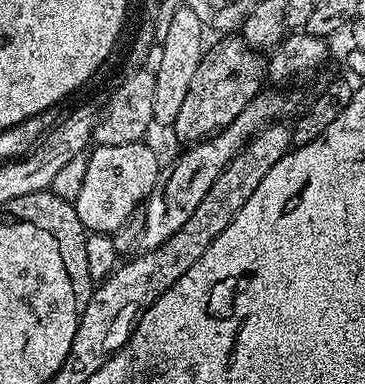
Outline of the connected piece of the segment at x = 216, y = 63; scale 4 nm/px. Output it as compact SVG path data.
M241 38L219 40L222 40L219 44L214 44L211 48L209 45L203 51L200 66L196 66L196 75L192 77L192 86L180 106L180 114L176 114L174 119L172 131L182 146L197 144L199 140L207 140L208 137L215 136L220 130L224 130L224 126L228 126L232 122L232 118L236 118L236 114L240 114L240 110L244 110L244 106L248 106L248 102L252 102L254 95L263 91L262 79L265 81L268 76L267 61L263 57L261 60L258 57L261 55Z

